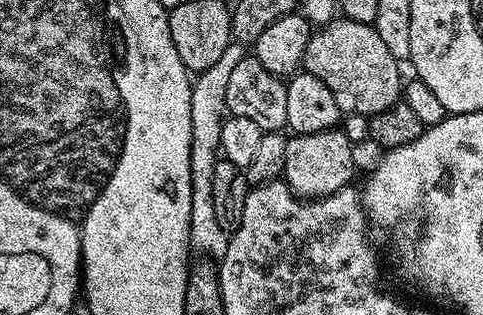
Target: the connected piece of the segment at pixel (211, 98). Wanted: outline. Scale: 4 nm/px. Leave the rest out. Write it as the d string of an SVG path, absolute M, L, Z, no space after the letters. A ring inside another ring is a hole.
M232 42L228 50L224 50L224 58L216 62L216 66L208 66L208 70L197 73L192 84L192 146L190 147L190 173L192 174L192 218L190 219L190 242L195 249L202 252L221 253L224 247L224 230L220 222L216 222L216 214L212 207L212 170L216 170L216 162L220 159L220 134L222 121L227 115L226 87L228 77L236 62L240 62L248 52L241 43Z

